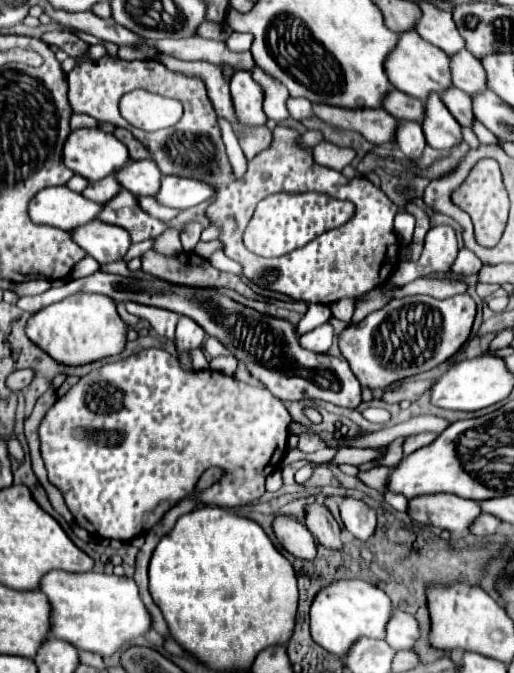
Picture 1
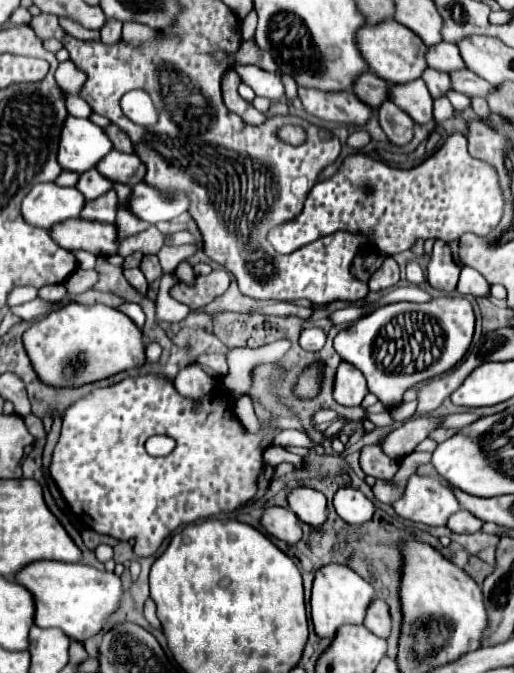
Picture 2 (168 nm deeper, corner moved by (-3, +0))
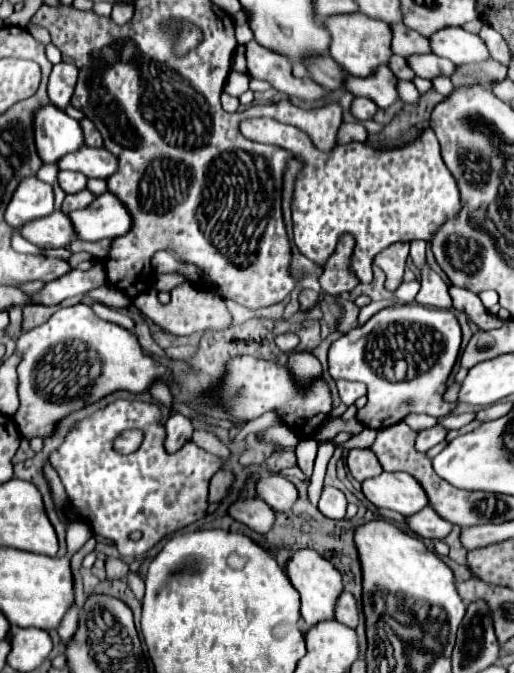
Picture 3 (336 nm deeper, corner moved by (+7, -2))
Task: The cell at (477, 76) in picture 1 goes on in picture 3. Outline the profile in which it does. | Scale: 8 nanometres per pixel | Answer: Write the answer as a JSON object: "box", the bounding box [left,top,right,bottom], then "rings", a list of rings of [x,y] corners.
{"box":[389,23,431,57],"rings":[[[391,23],[389,27],[393,33],[393,41],[391,41],[393,53],[397,53],[401,57],[409,57],[415,53],[431,53],[429,51],[429,39],[425,39],[417,31],[407,29],[403,23]]]}

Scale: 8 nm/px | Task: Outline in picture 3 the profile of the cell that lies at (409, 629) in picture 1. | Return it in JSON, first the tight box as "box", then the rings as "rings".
{"box":[335,591,359,627],"rings":[[[343,591],[337,599],[337,605],[335,605],[335,619],[347,627],[357,627],[359,623],[359,611],[357,611],[357,605],[355,605],[355,597],[347,591]]]}

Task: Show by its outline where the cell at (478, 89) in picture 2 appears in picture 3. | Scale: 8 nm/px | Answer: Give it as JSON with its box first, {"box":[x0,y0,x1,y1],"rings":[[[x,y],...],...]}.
{"box":[405,53,455,79],"rings":[[[423,53],[423,55],[409,55],[405,59],[409,63],[409,67],[413,69],[413,73],[417,73],[417,77],[423,79],[433,79],[437,75],[447,75],[451,77],[451,73],[455,71],[455,65],[449,59],[437,57],[433,53]]]}

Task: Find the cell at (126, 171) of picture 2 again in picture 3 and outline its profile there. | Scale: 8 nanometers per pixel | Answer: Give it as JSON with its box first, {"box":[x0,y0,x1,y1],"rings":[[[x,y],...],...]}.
{"box":[57,145,117,179],"rings":[[[83,145],[77,151],[59,159],[57,167],[67,169],[67,171],[77,171],[87,177],[107,179],[109,175],[113,175],[117,171],[117,157],[113,157],[113,153],[109,153],[103,147],[97,149],[97,147]]]}

